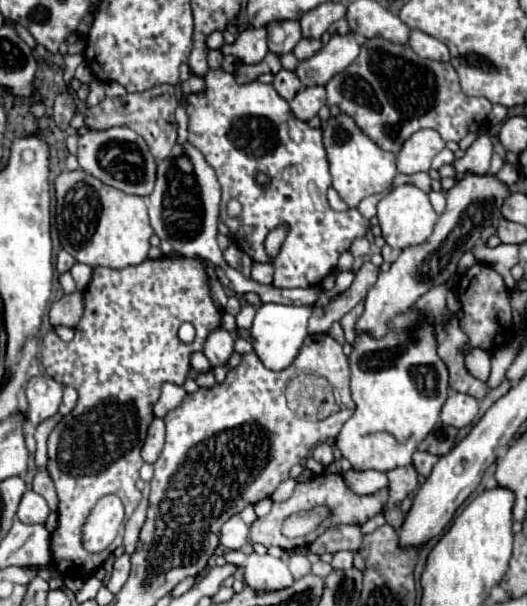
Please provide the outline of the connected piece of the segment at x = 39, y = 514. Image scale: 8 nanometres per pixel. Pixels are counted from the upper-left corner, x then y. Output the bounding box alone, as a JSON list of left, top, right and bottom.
[16,490,50,524]

